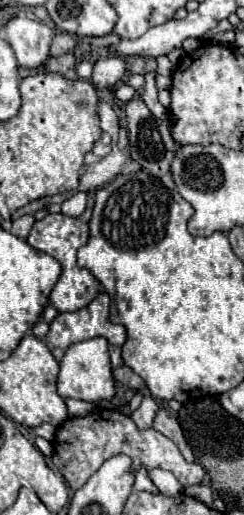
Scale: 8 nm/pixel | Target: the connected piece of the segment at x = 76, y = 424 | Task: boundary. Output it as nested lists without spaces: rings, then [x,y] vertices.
[[[97,406],[87,416],[67,418],[57,428],[53,464],[57,466],[57,470],[63,474],[63,478],[69,482],[69,486],[73,490],[79,490],[89,480],[89,476],[95,472],[95,462],[105,462],[117,454],[127,454],[131,458],[133,474],[137,474],[137,470],[141,466],[145,466],[145,470],[163,468],[163,470],[169,470],[175,476],[179,476],[179,482],[183,486],[201,484],[205,478],[205,470],[199,464],[185,462],[185,458],[181,456],[181,452],[173,440],[169,440],[167,436],[163,436],[161,432],[157,432],[153,428],[147,428],[147,430],[137,428],[135,422],[129,416],[121,414],[119,410],[109,410],[109,408]]]

